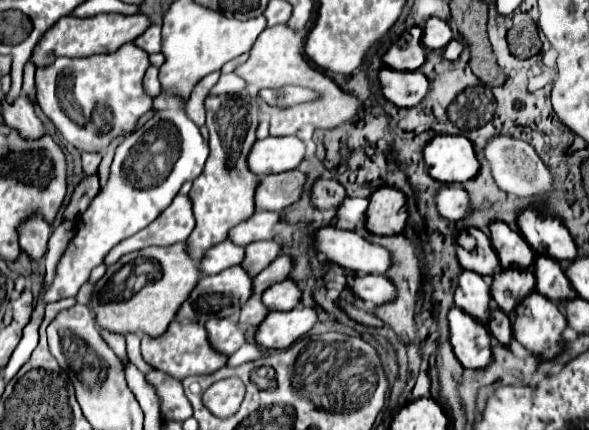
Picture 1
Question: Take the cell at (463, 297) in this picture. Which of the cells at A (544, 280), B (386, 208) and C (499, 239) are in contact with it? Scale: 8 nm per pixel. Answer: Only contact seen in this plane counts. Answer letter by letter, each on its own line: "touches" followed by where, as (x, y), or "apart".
A: apart
B: apart
C: apart

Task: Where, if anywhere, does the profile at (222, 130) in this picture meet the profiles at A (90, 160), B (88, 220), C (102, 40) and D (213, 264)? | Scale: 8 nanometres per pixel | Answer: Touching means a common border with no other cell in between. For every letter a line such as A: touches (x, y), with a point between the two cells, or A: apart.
A: apart
B: touches (204, 163)
C: apart
D: touches (210, 246)

